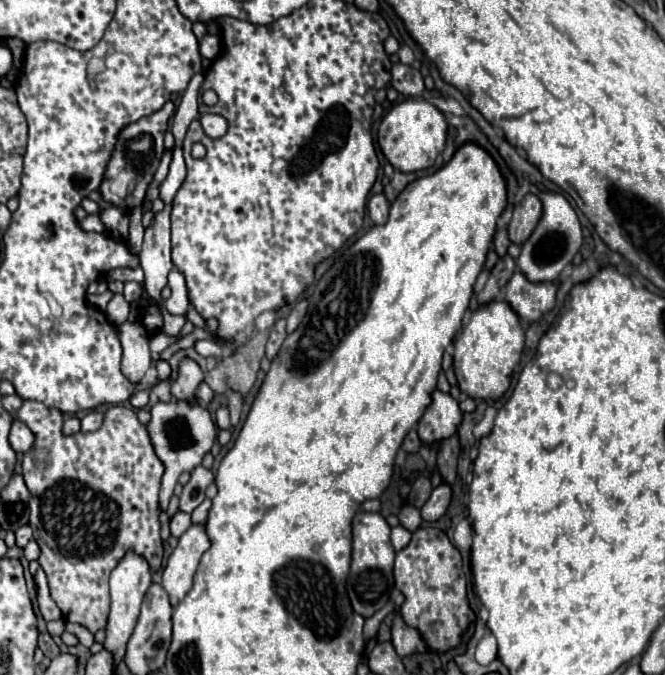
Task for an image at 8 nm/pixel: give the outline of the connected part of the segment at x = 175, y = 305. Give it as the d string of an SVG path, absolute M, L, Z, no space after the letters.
M173 269L168 275L167 285L171 289L171 295L164 302L166 311L170 315L184 315L190 305L184 275L177 269Z

